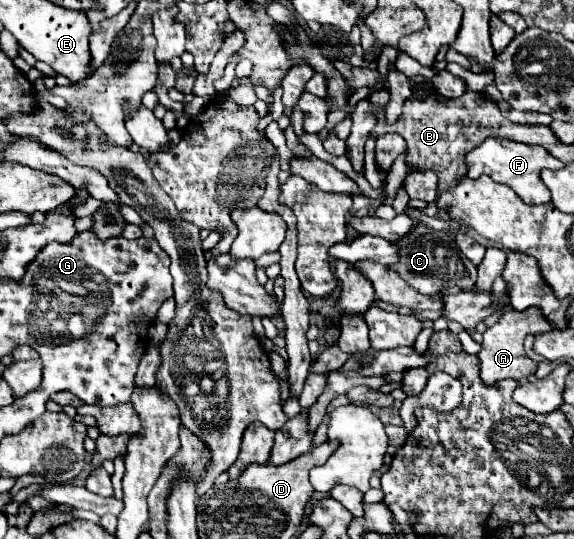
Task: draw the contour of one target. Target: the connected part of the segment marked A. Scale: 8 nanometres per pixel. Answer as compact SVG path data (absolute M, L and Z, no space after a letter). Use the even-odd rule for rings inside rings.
M530 307L526 311L514 311L514 309L508 309L502 319L486 329L484 333L484 341L482 341L482 351L478 353L480 357L480 377L486 385L496 385L498 381L502 379L516 379L516 381L522 381L526 379L528 375L532 375L536 371L536 363L526 357L524 353L524 347L522 347L522 341L528 333L542 333L542 331L550 331L550 323L544 319L542 311L538 311L536 307Z

